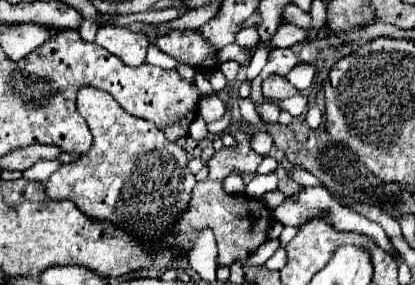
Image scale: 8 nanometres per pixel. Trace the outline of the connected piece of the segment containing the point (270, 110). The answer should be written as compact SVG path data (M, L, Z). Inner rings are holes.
M272 103L254 104L258 116L264 122L276 123L281 113L281 108Z

